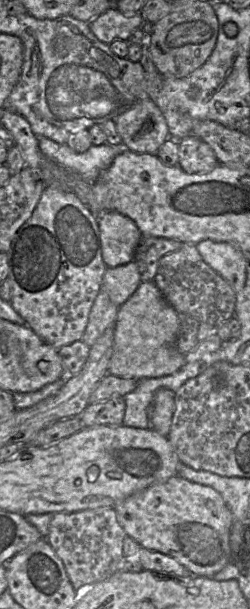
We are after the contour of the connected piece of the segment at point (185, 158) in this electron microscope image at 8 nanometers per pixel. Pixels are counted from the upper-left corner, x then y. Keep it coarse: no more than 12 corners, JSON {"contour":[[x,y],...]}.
{"contour":[[195,136],[179,141],[180,168],[209,173],[220,164]]}

